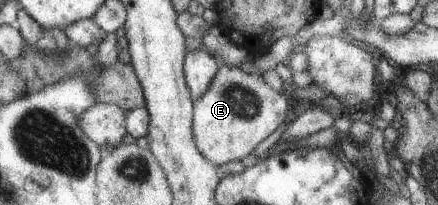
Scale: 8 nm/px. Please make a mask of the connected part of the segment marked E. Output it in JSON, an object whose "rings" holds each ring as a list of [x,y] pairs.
{"rings":[[[222,65],[209,90],[197,100],[195,106],[194,136],[197,147],[203,156],[218,168],[228,162],[241,161],[250,156],[267,136],[271,136],[281,124],[290,121],[287,115],[292,110],[293,101],[282,89],[271,88],[261,74],[253,74],[242,66]]]}

